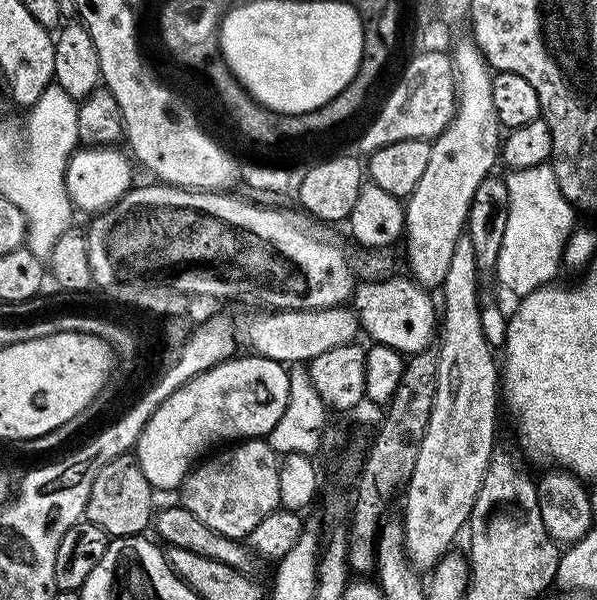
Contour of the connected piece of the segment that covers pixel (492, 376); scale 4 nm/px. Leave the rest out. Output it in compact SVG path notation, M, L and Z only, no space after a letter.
M467 233L461 234L459 237L459 241L455 241L455 253L451 253L451 265L447 265L447 277L444 281L442 281L441 286L439 288L439 294L445 298L445 311L443 307L443 314L439 319L439 343L441 339L441 348L436 348L435 354L437 356L437 376L435 377L435 401L431 405L431 417L427 421L427 429L423 433L423 441L419 445L419 457L415 457L415 469L411 473L411 477L409 478L408 483L405 484L403 488L403 496L405 495L405 519L403 518L403 530L405 533L405 556L409 559L409 565L413 568L414 571L418 573L428 572L430 569L436 567L437 562L439 560L444 559L445 556L450 552L453 542L457 539L457 534L464 532L466 530L469 514L471 513L471 509L475 505L475 497L479 497L479 489L483 485L483 481L485 480L485 470L487 469L487 465L489 464L489 459L493 456L493 452L495 450L495 444L493 444L493 438L497 435L497 407L499 411L499 363L498 360L493 360L493 355L495 355L494 348L489 346L489 342L485 340L483 337L483 325L481 324L481 308L483 306L482 300L477 300L477 278L479 278L479 272L477 269L477 262L475 261L475 248L471 245L471 237Z

